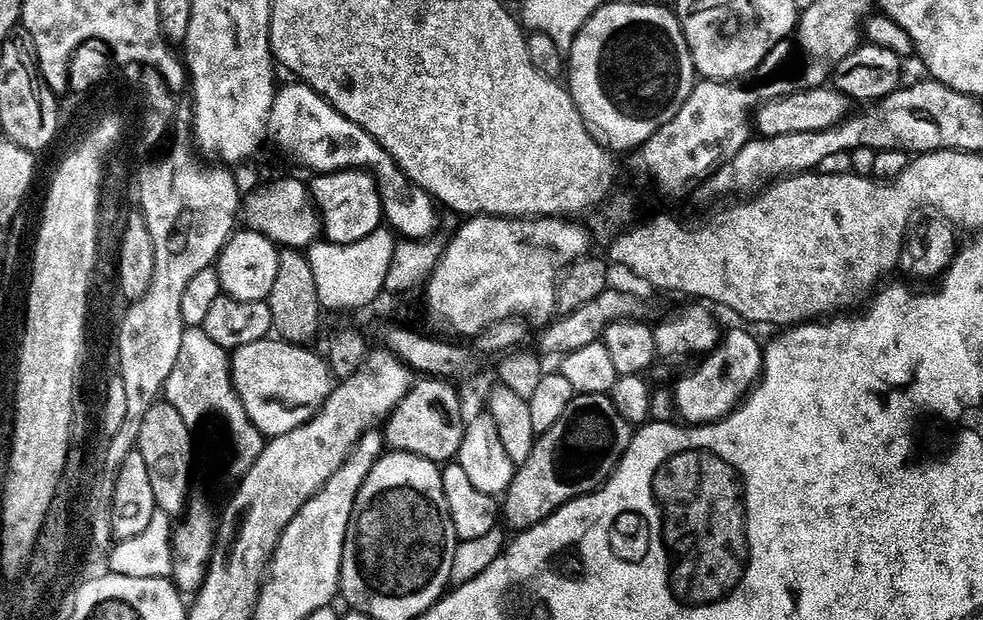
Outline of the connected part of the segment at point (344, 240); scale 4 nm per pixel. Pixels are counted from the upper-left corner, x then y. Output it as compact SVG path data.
M363 169L321 173L310 182L311 198L324 224L323 236L329 243L350 245L369 237L383 225L380 190L371 173Z

